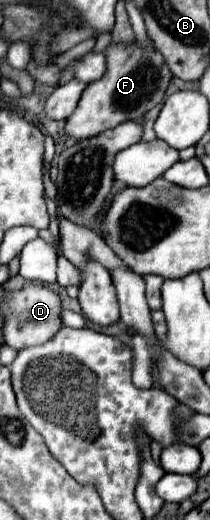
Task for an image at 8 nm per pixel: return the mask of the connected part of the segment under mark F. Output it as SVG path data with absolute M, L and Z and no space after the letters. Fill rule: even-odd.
M111 43L105 49L107 73L89 83L81 93L77 109L67 119L65 131L75 139L89 139L107 129L115 129L125 121L137 121L165 97L165 91L173 79L163 55L141 49L137 43Z

